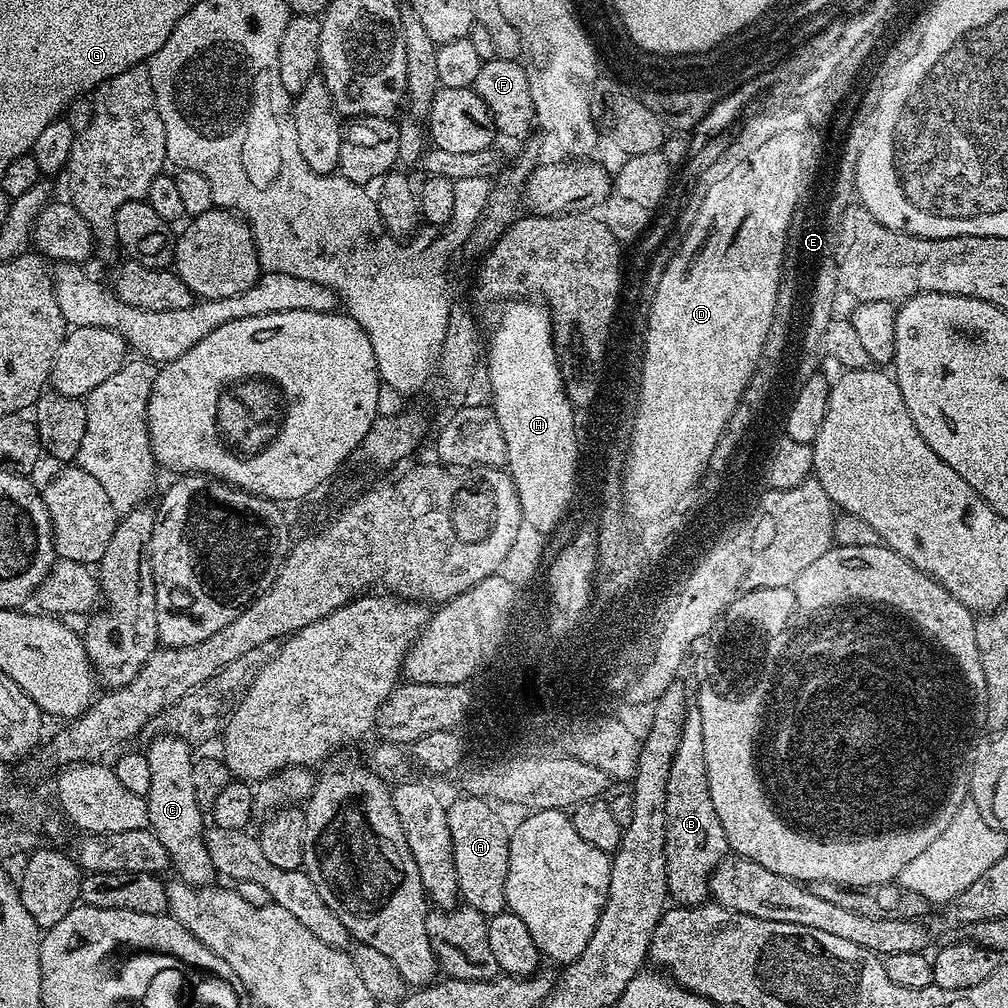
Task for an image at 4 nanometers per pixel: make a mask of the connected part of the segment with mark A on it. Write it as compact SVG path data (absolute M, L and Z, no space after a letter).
M467 794L461 795L461 800L451 801L448 804L448 825L450 826L450 834L452 835L452 853L454 854L454 870L458 870L458 884L460 886L459 899L465 905L474 910L478 910L486 917L494 917L499 912L507 909L508 903L506 902L506 876L508 874L508 841L510 839L509 825L504 825L504 820L495 812L497 809L493 807L489 801L481 800L479 796L470 796Z

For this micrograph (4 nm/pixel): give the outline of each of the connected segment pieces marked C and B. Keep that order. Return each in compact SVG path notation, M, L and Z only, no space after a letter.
M158 735L146 748L150 762L150 790L147 794L148 827L166 846L171 867L181 881L193 886L208 886L213 883L212 876L217 875L216 865L212 863L212 853L208 850L205 813L198 806L198 798L194 798L194 759L193 749L185 739L176 736Z
M689 711L684 723L684 733L678 742L670 776L666 782L666 862L668 863L668 894L677 905L695 906L709 899L709 880L716 864L729 855L728 839L714 814L714 802L710 802L710 786L706 778L706 754L702 748L702 718L699 711Z

